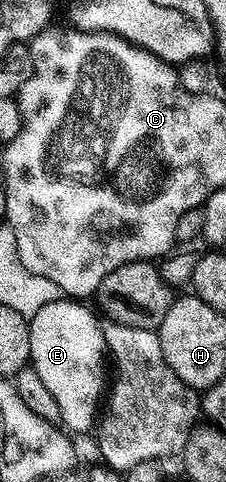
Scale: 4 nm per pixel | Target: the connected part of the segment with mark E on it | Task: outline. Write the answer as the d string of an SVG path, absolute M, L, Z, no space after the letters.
M60 297L56 299L56 301L52 301L51 303L47 303L46 306L41 307L39 311L36 312L36 315L30 318L29 321L29 353L30 353L31 367L39 375L43 383L46 384L47 389L51 391L51 395L55 396L55 401L59 405L62 424L64 426L66 424L71 430L77 431L79 433L89 428L91 428L91 430L94 428L95 420L98 414L97 407L99 405L100 408L107 387L107 381L105 383L105 357L107 361L107 346L105 344L104 328L102 322L99 323L96 317L83 305L86 304L83 304L82 302L79 302L78 300L75 299Z

